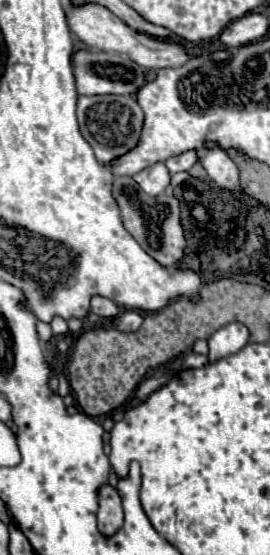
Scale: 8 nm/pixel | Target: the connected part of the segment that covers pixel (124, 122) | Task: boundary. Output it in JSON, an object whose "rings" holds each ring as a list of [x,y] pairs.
{"rings":[[[92,95],[92,97],[78,97],[78,125],[82,137],[90,143],[94,149],[94,155],[100,163],[108,163],[118,155],[124,155],[128,149],[132,149],[142,131],[144,113],[134,97],[116,97],[116,95]]]}

